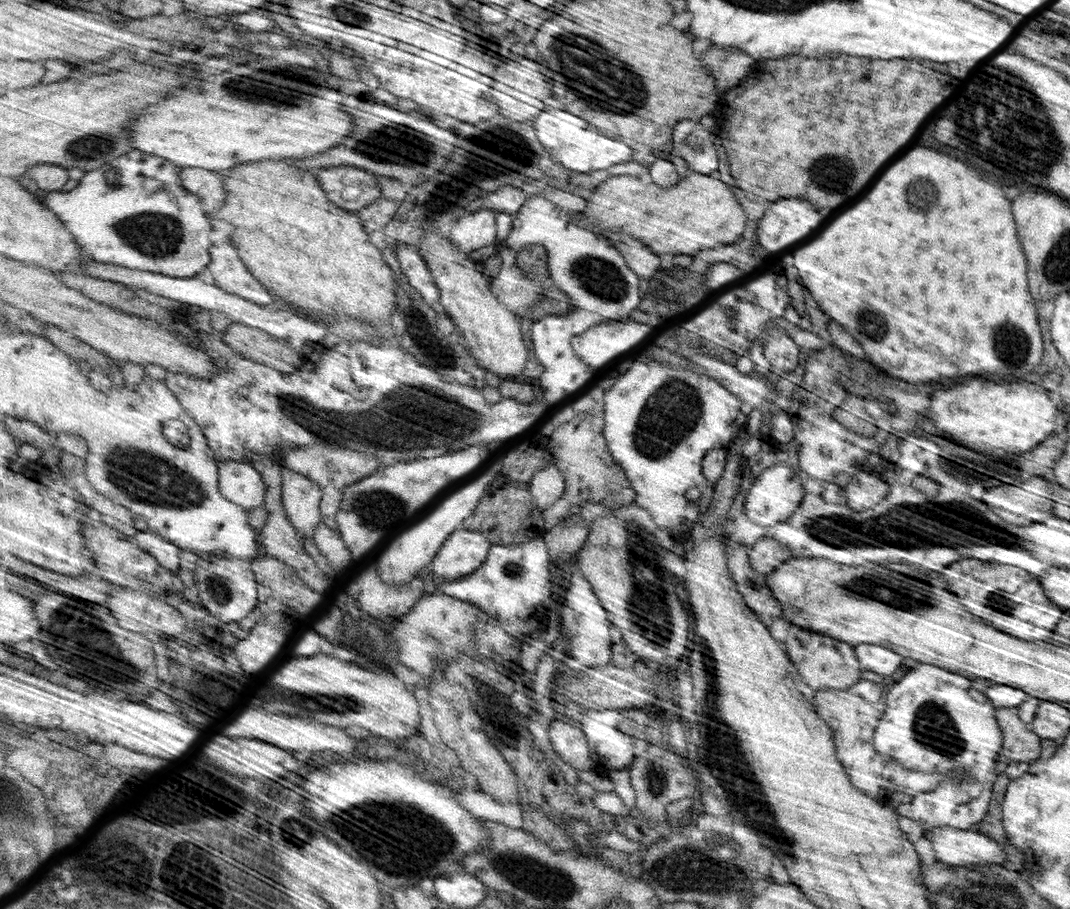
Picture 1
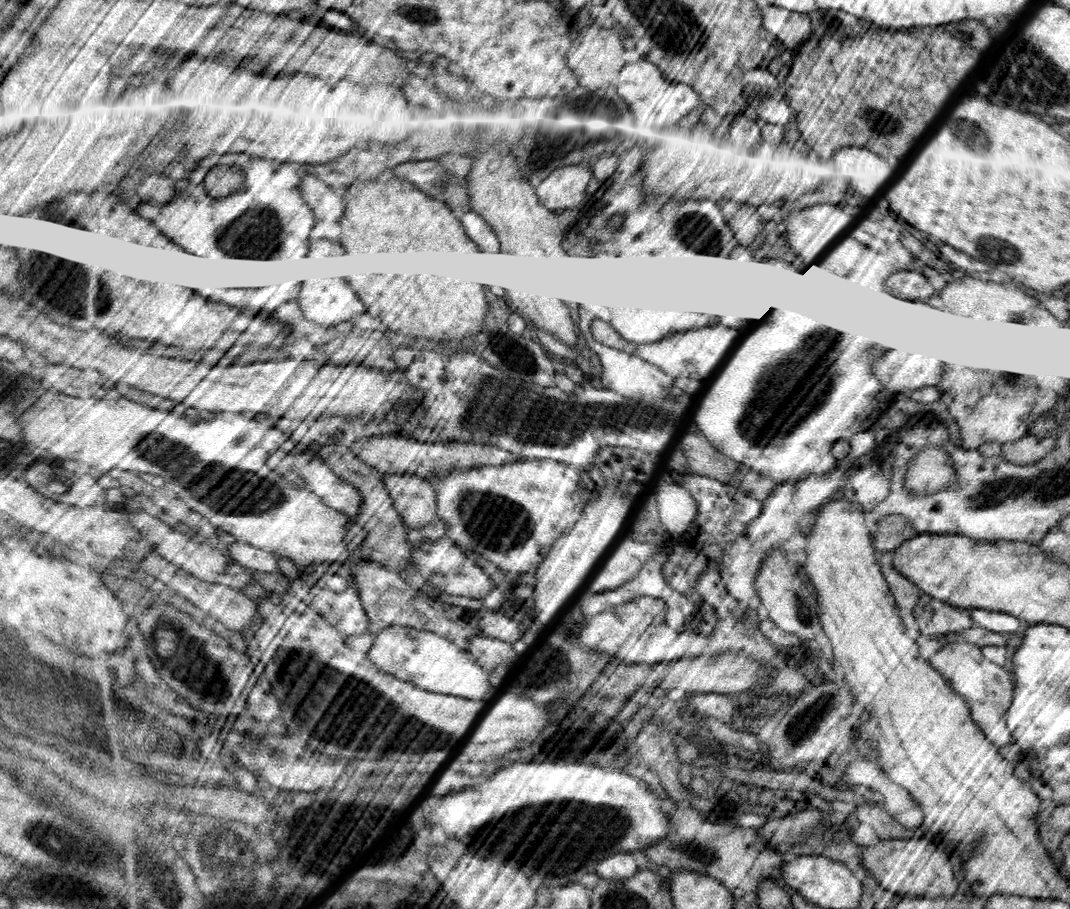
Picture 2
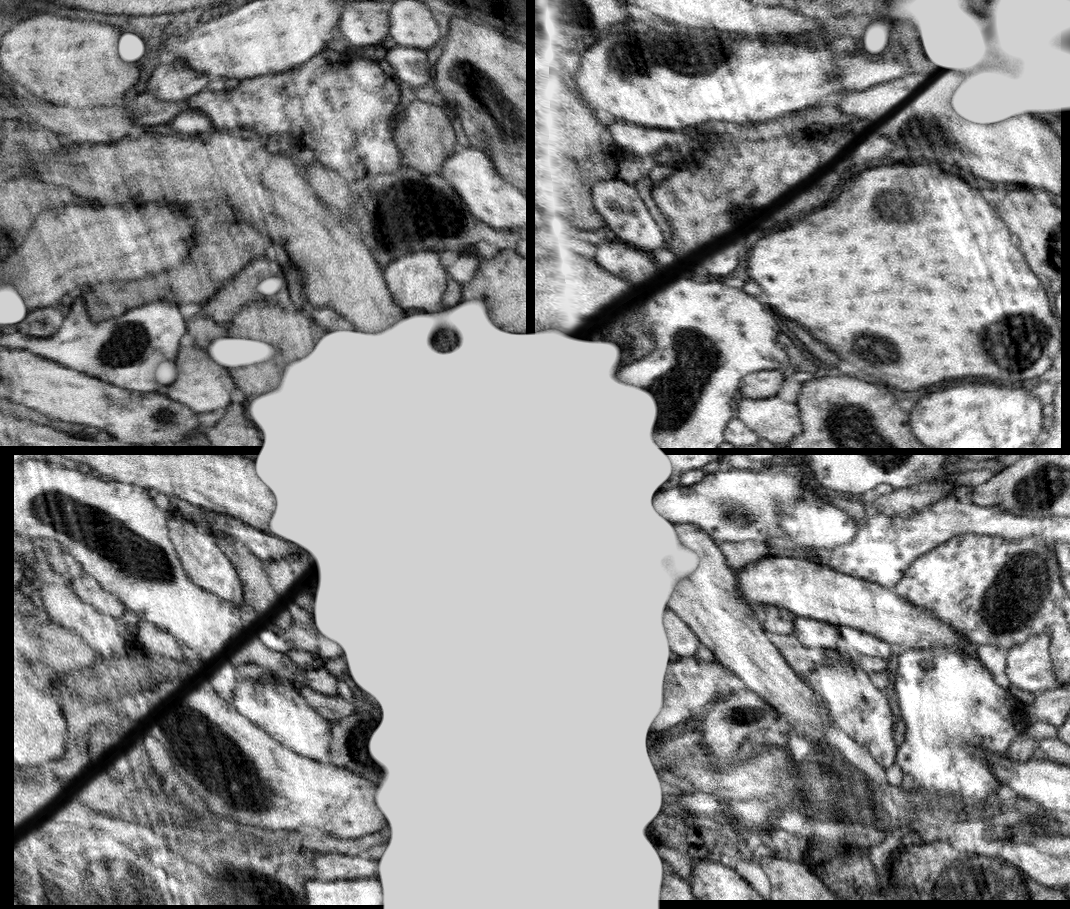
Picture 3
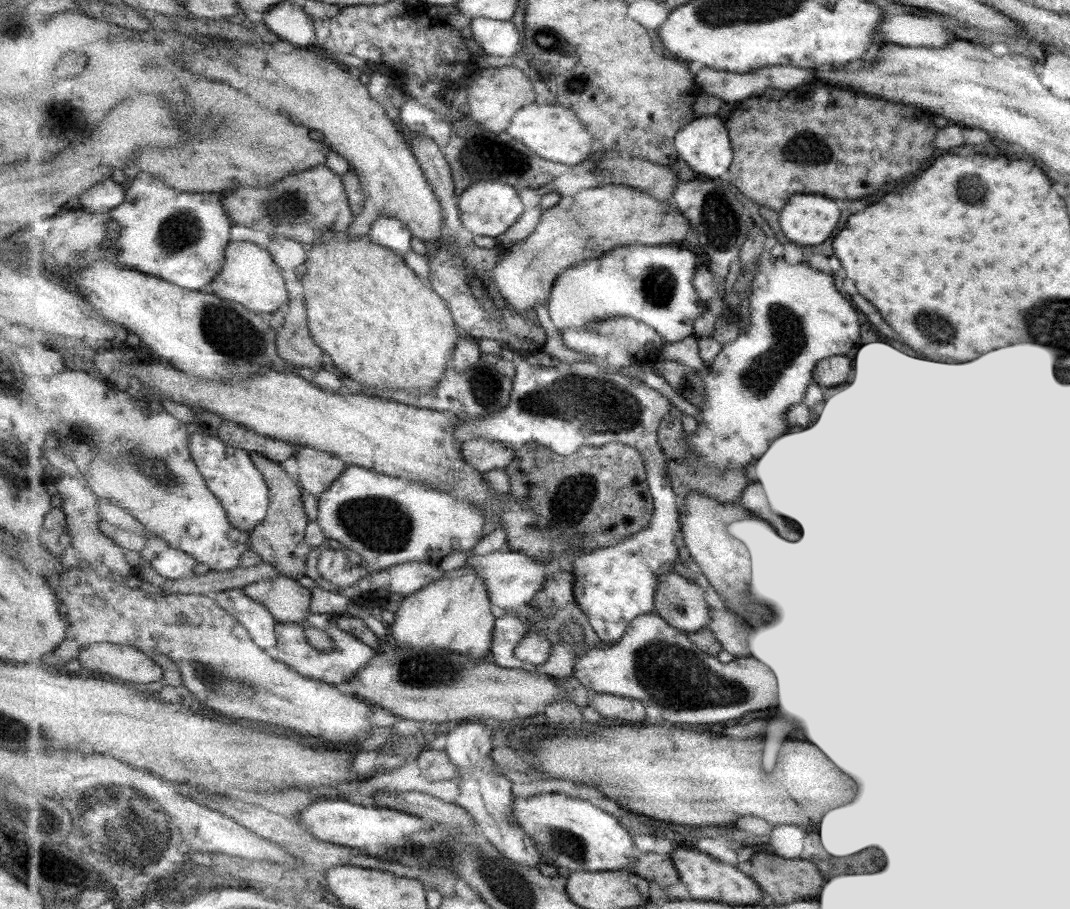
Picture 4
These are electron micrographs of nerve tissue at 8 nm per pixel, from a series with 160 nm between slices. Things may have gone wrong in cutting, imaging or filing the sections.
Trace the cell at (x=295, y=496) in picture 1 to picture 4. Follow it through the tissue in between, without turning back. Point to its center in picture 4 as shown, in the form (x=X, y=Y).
(x=318, y=470)

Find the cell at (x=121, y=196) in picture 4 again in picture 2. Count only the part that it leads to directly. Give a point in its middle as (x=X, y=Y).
(x=158, y=190)

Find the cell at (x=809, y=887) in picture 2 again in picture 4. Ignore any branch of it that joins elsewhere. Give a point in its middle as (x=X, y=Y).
(x=709, y=880)

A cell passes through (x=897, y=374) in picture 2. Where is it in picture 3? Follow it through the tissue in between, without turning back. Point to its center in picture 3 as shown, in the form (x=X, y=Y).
(x=777, y=420)

